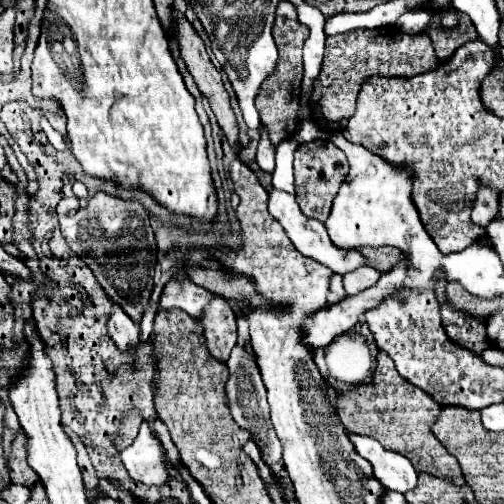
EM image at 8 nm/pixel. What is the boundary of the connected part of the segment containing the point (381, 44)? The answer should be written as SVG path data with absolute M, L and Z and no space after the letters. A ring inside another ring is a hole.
M397 26L375 30L359 28L327 38L321 74L311 92L311 118L321 130L345 130L355 112L355 96L365 76L401 76L411 78L439 66L431 38L427 34L405 34Z

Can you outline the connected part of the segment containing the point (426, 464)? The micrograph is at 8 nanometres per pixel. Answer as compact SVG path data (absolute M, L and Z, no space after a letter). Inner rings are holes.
M379 350L371 384L357 386L357 390L359 392L343 392L337 396L337 414L345 430L371 436L379 440L387 450L403 454L411 460L417 474L429 472L431 476L453 482L455 486L467 484L457 460L449 456L449 452L445 452L445 446L441 446L441 442L431 432L431 424L439 416L441 406L433 402L431 396L403 380L397 374L395 364L387 352Z

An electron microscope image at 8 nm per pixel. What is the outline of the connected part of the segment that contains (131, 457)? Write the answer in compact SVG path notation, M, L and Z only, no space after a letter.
M149 422L141 424L135 442L119 454L127 474L135 482L143 482L147 486L165 486L169 482L171 472L163 458L163 444L157 438L155 430L149 426Z

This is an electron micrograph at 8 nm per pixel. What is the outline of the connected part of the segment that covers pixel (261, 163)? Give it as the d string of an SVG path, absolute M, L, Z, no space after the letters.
M259 126L259 132L261 132L261 138L257 142L257 166L263 172L273 172L273 168L275 168L275 146L269 142L265 126Z

